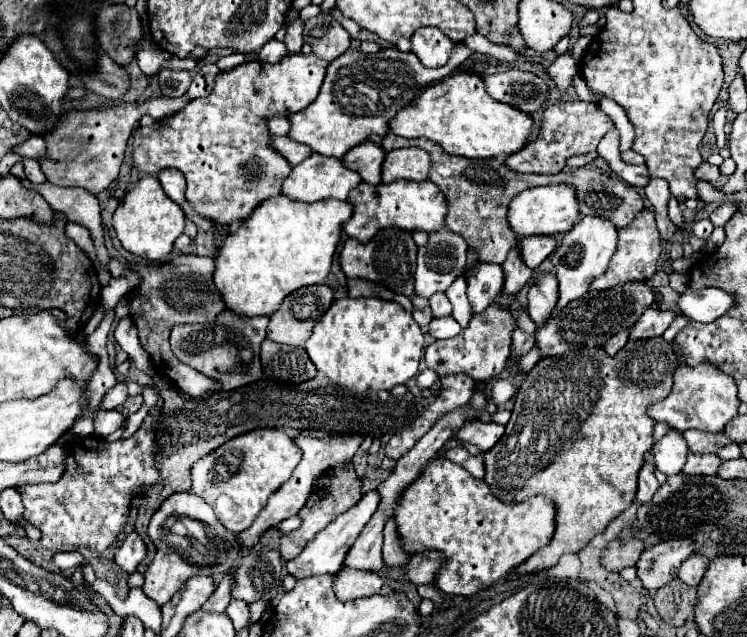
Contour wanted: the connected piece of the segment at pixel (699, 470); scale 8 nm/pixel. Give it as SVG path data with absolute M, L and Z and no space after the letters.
M690 452L682 472L686 472L686 474L706 474L708 476L708 474L716 474L722 462L724 460L718 458L716 454L692 454Z

